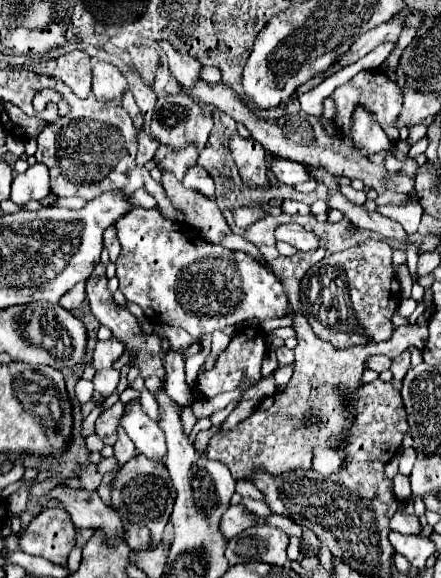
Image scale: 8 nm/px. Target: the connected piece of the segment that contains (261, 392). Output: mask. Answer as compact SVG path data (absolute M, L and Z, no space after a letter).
M273 375L263 377L257 385L251 387L241 396L238 402L245 399L263 400L264 398L271 397L276 392L275 379Z

